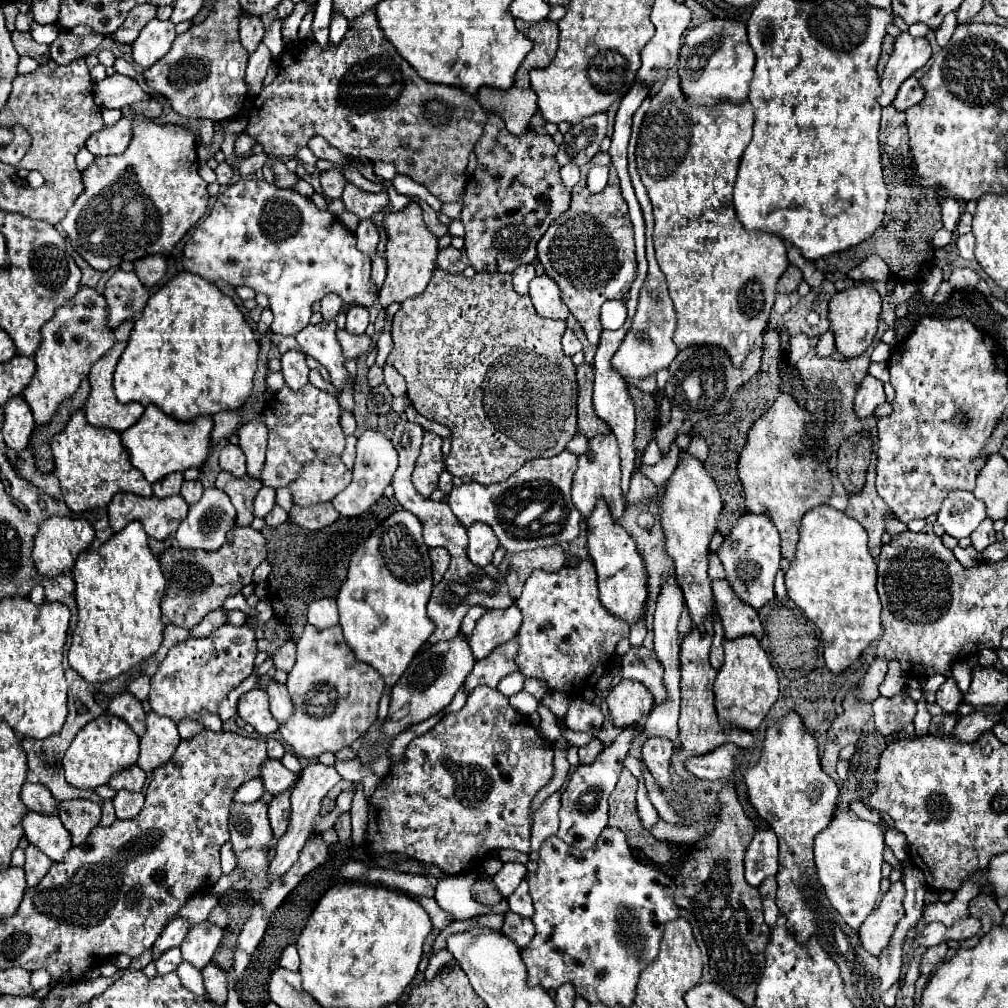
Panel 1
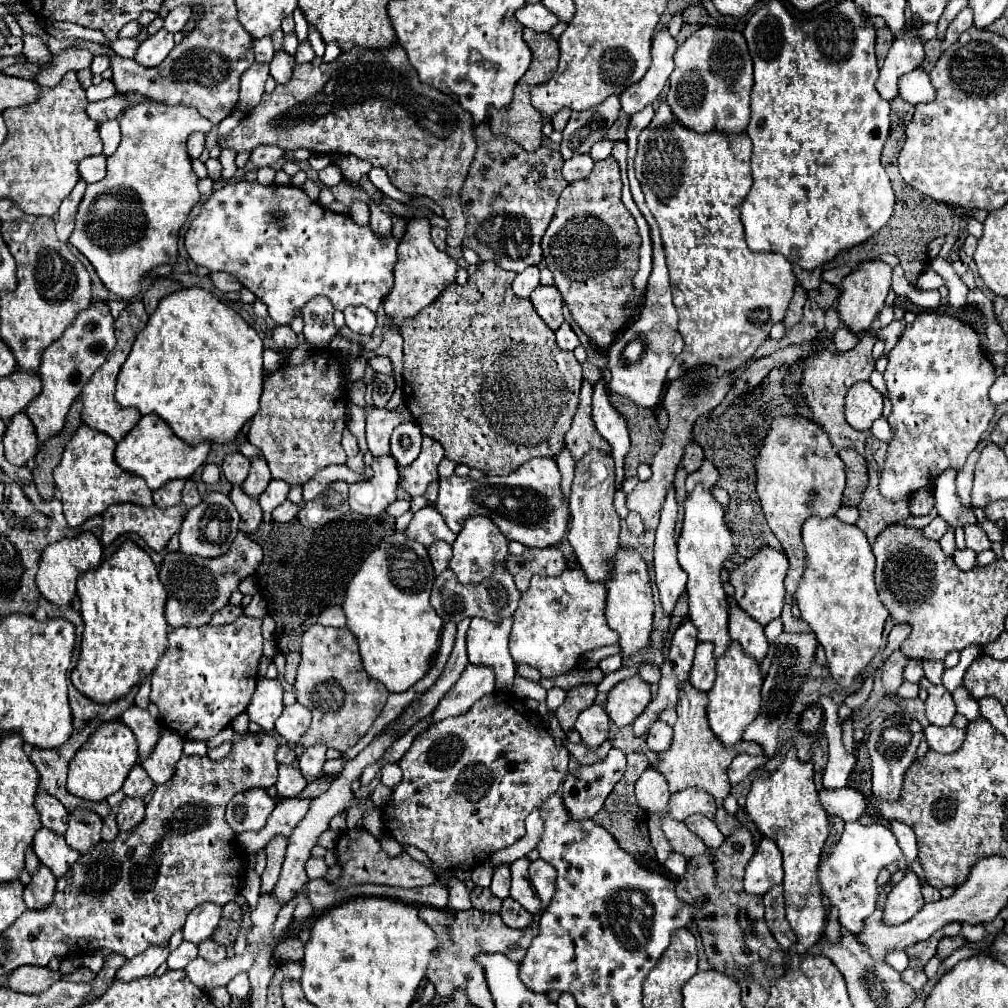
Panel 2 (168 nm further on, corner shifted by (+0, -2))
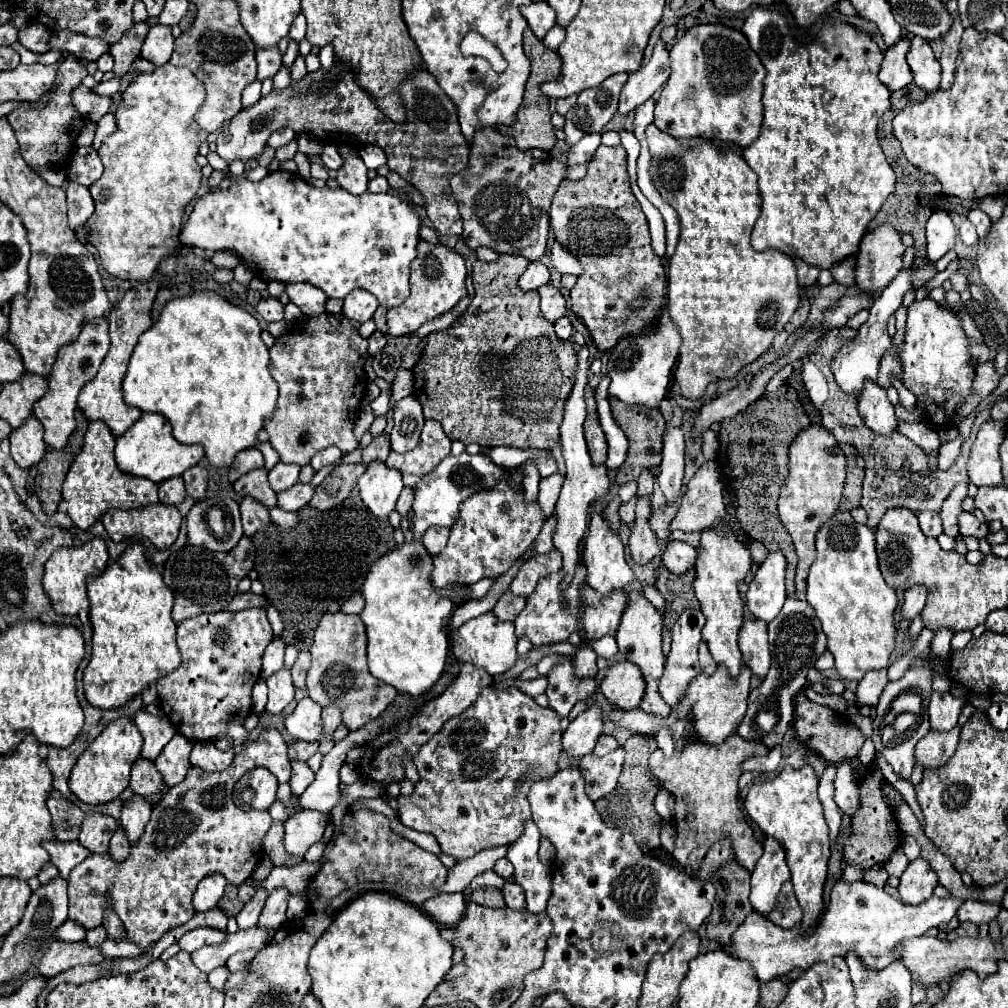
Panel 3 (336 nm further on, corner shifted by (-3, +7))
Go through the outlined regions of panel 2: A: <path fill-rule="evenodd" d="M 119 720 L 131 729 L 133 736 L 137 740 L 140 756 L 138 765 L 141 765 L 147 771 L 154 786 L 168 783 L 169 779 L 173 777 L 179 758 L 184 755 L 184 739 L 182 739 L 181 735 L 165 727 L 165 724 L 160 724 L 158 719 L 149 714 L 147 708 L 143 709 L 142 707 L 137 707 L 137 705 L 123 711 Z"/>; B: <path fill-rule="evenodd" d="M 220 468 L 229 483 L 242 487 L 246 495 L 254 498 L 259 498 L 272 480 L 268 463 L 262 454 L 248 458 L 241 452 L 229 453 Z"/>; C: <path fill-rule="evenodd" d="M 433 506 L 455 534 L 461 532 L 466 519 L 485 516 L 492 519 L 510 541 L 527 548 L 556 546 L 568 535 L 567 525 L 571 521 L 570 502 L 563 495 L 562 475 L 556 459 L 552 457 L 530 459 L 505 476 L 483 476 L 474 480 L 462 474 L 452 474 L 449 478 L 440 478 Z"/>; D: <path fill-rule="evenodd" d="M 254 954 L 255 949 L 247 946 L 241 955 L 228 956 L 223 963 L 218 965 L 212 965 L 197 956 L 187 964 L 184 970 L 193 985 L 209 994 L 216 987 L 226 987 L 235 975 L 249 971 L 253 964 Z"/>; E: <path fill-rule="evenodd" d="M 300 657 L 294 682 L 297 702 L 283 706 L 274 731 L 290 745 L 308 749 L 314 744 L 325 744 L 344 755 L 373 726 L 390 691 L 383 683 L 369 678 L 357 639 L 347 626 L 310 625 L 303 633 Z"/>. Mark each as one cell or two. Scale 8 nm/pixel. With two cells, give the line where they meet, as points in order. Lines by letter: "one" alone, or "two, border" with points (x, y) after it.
A: two, border (160, 724), (158, 739), (150, 751), (140, 758)
B: two, border (250, 458), (248, 472), (241, 485)
C: one
D: one
E: two, border (297, 702), (310, 713), (311, 718), (307, 730), (296, 743)

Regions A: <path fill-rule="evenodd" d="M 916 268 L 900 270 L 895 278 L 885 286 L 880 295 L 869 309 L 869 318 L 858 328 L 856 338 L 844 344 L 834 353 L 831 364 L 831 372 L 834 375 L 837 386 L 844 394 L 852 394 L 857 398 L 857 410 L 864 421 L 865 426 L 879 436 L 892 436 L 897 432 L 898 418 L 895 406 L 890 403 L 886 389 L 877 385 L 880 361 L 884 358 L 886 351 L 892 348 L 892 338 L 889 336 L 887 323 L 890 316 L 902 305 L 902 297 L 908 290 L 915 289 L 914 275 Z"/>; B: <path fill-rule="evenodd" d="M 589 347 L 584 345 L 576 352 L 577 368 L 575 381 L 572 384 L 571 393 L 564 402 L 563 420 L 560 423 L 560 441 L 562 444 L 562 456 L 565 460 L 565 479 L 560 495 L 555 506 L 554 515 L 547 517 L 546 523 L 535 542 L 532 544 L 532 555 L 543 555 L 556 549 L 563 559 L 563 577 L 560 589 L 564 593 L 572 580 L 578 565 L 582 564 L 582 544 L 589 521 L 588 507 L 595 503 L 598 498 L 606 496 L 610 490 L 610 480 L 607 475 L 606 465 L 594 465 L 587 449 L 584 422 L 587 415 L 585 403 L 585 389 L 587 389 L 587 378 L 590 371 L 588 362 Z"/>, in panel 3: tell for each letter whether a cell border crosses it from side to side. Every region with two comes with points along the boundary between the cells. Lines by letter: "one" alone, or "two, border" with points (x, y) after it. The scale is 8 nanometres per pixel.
A: two, border (876, 383), (867, 380), (863, 384), (858, 399)
B: two, border (554, 514), (555, 525), (551, 534), (554, 548)

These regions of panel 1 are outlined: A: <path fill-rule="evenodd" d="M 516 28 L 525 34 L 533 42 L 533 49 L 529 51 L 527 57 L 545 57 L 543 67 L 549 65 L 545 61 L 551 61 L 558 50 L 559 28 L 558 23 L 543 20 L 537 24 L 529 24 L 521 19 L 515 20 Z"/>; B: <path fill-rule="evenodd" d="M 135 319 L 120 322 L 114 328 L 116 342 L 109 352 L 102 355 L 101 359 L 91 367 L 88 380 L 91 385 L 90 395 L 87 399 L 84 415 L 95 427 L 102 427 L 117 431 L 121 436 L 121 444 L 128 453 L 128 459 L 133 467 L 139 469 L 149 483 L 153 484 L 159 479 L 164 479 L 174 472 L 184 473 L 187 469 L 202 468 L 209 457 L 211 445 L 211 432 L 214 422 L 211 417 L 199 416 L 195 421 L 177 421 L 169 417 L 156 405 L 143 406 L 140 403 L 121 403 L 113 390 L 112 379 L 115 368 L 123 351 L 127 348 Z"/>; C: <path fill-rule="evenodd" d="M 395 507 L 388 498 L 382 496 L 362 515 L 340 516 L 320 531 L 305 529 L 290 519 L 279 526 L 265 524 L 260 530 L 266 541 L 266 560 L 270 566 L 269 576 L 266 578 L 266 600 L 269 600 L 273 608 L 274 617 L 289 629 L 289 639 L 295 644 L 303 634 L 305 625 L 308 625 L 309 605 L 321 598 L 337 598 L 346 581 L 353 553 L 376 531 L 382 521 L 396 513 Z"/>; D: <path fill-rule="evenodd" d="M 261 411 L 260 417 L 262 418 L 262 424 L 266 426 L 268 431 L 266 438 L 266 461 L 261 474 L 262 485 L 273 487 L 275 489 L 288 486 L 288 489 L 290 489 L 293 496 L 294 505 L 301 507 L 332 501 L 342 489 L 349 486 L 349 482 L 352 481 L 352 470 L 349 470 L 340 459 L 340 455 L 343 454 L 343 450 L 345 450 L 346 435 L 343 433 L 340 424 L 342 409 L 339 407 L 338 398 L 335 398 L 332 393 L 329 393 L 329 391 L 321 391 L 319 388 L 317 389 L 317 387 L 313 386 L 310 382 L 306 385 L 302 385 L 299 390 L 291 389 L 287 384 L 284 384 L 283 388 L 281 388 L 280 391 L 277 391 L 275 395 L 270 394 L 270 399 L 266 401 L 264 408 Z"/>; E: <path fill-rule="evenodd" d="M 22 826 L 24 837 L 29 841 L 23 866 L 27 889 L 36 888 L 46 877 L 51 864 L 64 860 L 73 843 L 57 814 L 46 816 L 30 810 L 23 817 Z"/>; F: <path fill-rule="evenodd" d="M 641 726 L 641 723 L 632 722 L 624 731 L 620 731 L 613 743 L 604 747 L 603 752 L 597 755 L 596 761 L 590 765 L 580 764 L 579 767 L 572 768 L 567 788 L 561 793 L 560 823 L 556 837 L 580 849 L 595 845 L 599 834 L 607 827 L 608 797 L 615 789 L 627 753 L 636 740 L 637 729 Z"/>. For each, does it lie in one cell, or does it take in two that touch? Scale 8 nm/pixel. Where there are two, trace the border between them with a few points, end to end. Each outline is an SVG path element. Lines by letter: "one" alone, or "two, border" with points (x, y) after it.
A: one
B: two, border (144, 406), (138, 419), (120, 434)
C: one
D: two, border (339, 456), (331, 455), (323, 459), (312, 459), (301, 469), (296, 479), (287, 485)
E: two, border (29, 844), (34, 844), (52, 862)
F: one

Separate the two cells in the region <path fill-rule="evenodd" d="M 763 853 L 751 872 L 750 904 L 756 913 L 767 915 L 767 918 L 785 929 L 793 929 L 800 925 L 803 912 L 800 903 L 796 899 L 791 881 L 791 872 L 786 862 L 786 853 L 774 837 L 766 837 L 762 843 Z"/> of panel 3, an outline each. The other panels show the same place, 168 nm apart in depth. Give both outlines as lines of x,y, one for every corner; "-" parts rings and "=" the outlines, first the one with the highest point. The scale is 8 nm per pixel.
766,837
762,843
763,853
751,872
750,904
756,913
767,915
775,910
781,888
791,881
786,853
774,837
=
792,881
785,882
778,895
777,906
767,914
767,918
782,928
793,929
800,925
802,916
803,912
796,899

